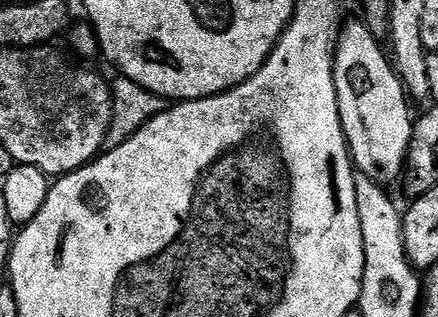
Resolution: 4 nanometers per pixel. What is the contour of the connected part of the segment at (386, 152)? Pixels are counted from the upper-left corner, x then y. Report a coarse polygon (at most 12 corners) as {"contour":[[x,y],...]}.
{"contour":[[341,28],[334,83],[355,172],[399,182],[410,98],[381,38]]}

